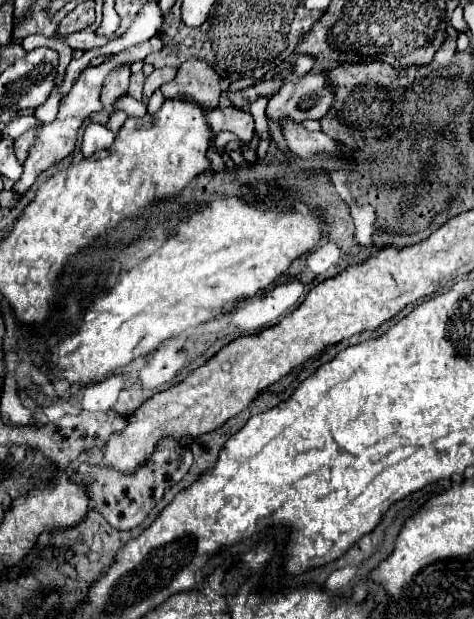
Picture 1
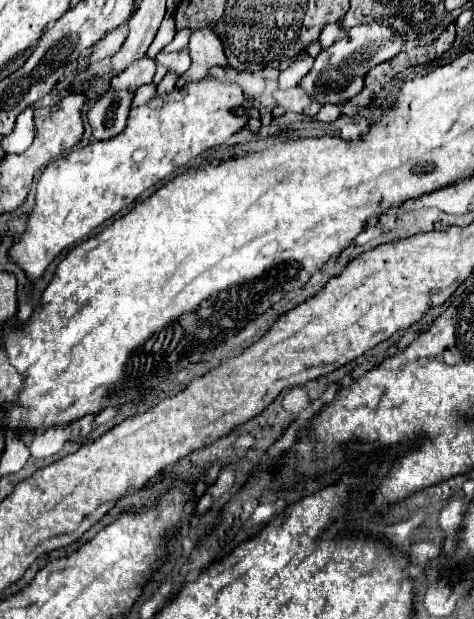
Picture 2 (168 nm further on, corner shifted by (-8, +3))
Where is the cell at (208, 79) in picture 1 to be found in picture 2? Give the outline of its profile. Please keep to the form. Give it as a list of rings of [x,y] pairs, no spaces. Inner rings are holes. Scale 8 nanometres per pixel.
[[[209,26],[199,28],[191,34],[189,50],[191,50],[191,68],[183,74],[181,80],[201,80],[207,76],[209,68],[227,64],[223,44],[219,36],[215,36],[215,30]]]

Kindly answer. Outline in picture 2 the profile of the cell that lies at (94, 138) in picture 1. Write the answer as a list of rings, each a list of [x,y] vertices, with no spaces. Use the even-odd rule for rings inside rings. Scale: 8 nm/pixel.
[[[109,88],[89,108],[87,122],[93,128],[93,138],[95,140],[107,140],[111,136],[117,136],[125,128],[133,98],[135,98],[135,92],[131,92],[131,90]]]

